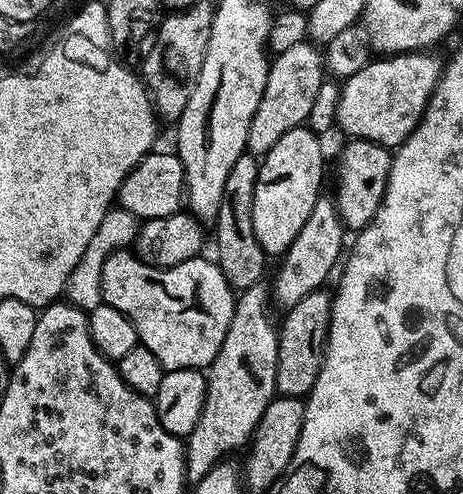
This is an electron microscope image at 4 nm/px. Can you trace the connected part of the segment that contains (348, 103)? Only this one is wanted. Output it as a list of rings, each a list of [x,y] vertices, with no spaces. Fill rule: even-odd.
[[[425,51],[384,55],[372,59],[357,74],[346,77],[341,84],[341,102],[337,102],[338,131],[343,131],[347,138],[377,142],[388,150],[407,141],[443,77],[444,61],[431,55],[435,54]]]

